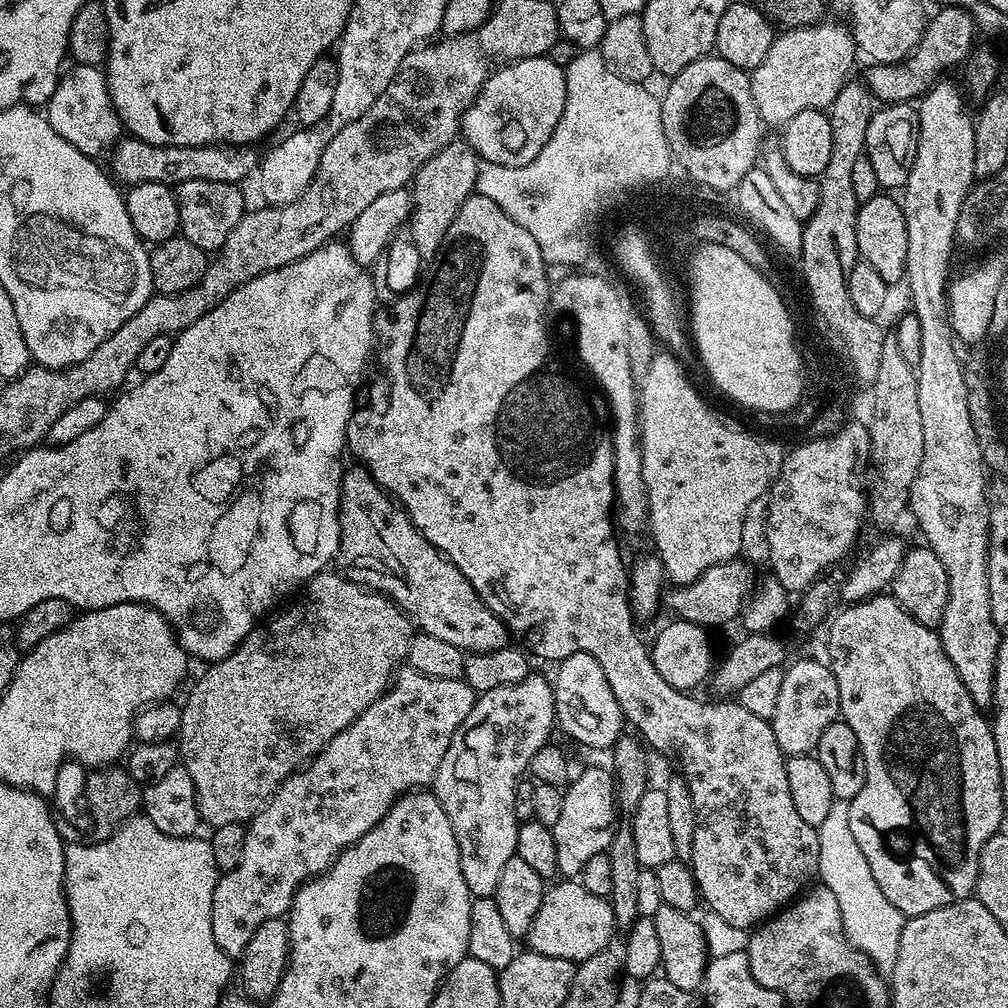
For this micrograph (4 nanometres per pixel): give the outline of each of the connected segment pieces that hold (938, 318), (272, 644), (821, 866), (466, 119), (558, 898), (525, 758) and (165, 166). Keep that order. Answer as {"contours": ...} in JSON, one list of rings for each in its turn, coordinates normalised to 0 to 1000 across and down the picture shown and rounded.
{"contours":[[[[934,77],[926,83],[923,90],[918,91],[911,99],[911,110],[913,112],[913,132],[911,133],[911,141],[909,142],[909,156],[905,162],[905,168],[901,174],[901,181],[895,188],[895,205],[897,207],[897,215],[899,216],[899,264],[897,265],[897,278],[901,282],[901,290],[905,293],[904,309],[908,310],[911,319],[915,323],[915,355],[911,355],[909,360],[909,378],[911,379],[911,403],[915,406],[915,462],[911,462],[911,470],[907,474],[907,482],[903,482],[903,494],[901,495],[901,504],[903,508],[909,511],[909,516],[913,519],[913,528],[917,531],[916,539],[924,544],[927,550],[931,550],[931,558],[935,558],[935,563],[938,565],[938,573],[940,574],[940,596],[938,597],[938,605],[935,609],[935,617],[932,621],[933,636],[935,637],[935,645],[938,645],[938,653],[942,653],[942,657],[946,660],[946,665],[950,669],[950,673],[954,673],[954,681],[958,681],[958,686],[962,688],[962,692],[966,692],[966,696],[973,704],[979,703],[984,698],[986,692],[986,681],[988,680],[988,650],[992,644],[992,633],[994,625],[986,617],[984,606],[982,605],[982,581],[980,580],[980,509],[982,507],[982,495],[980,496],[980,478],[976,474],[978,469],[978,461],[976,458],[974,446],[971,444],[971,438],[968,438],[966,421],[963,418],[962,403],[960,402],[959,381],[956,378],[957,362],[952,361],[952,353],[948,350],[950,344],[949,338],[946,336],[944,321],[940,317],[940,283],[942,281],[942,273],[940,274],[940,257],[944,254],[944,242],[949,241],[948,225],[950,224],[950,216],[952,209],[956,207],[961,190],[964,189],[964,184],[969,178],[966,169],[966,119],[960,115],[960,107],[956,104],[956,99],[952,96],[952,87],[948,83],[943,83],[940,77]]],[[[322,565],[305,575],[297,584],[294,593],[295,595],[291,599],[283,598],[269,612],[271,615],[267,619],[259,618],[250,623],[248,629],[244,629],[242,636],[223,655],[207,658],[203,662],[206,664],[199,669],[198,676],[191,681],[187,695],[182,696],[179,703],[180,718],[177,725],[179,754],[182,762],[188,768],[188,776],[192,776],[199,814],[210,821],[229,817],[245,818],[251,810],[255,810],[262,803],[266,793],[276,785],[278,777],[284,771],[299,765],[310,751],[314,750],[325,739],[327,732],[331,732],[336,726],[343,724],[343,720],[347,720],[347,716],[351,716],[351,712],[359,709],[383,686],[395,664],[405,654],[405,642],[411,630],[411,620],[393,598],[377,587],[370,587],[368,583],[360,583],[359,580],[352,579],[350,575],[344,575],[342,571],[337,570],[336,566]]],[[[829,794],[812,822],[812,873],[831,891],[841,934],[862,948],[866,956],[877,962],[884,961],[891,950],[891,935],[899,910],[871,883],[871,875],[867,875],[867,867],[863,867],[863,855],[859,855],[859,847],[851,843],[851,835],[847,835],[847,827],[843,827],[840,794]]],[[[547,55],[527,56],[521,60],[496,65],[485,74],[483,81],[476,87],[472,99],[462,108],[458,116],[458,135],[463,139],[477,160],[493,162],[494,165],[521,166],[530,160],[550,133],[555,118],[562,108],[563,85],[561,68],[548,61]]],[[[556,871],[552,878],[545,880],[538,891],[538,899],[534,899],[534,907],[530,907],[530,915],[522,930],[523,939],[534,946],[542,946],[546,950],[558,950],[574,954],[589,946],[600,943],[607,933],[607,925],[612,924],[611,912],[607,899],[602,892],[593,887],[585,887],[574,872]]],[[[526,669],[518,677],[510,677],[506,681],[490,681],[490,685],[475,688],[470,700],[466,704],[466,708],[462,708],[462,716],[458,716],[458,720],[454,720],[454,724],[450,728],[450,732],[435,760],[435,768],[430,772],[427,782],[428,785],[433,787],[435,796],[440,801],[442,808],[446,812],[448,822],[450,823],[450,831],[454,835],[454,851],[458,855],[458,871],[462,871],[462,879],[470,891],[474,889],[491,890],[494,871],[498,871],[498,862],[502,860],[502,855],[506,855],[506,851],[512,848],[512,836],[514,835],[514,823],[516,822],[516,817],[510,808],[512,776],[524,766],[526,752],[530,752],[530,748],[534,748],[534,744],[539,738],[545,737],[547,730],[544,729],[547,728],[548,722],[550,726],[552,721],[552,688],[549,676],[545,672],[543,675],[540,671]]],[[[123,137],[116,142],[110,152],[112,155],[109,171],[123,185],[141,181],[161,181],[168,185],[174,185],[181,181],[192,181],[193,179],[238,183],[253,167],[255,170],[256,164],[259,162],[259,152],[254,152],[254,149],[253,146],[244,143],[165,145],[150,143],[134,137]]]]}

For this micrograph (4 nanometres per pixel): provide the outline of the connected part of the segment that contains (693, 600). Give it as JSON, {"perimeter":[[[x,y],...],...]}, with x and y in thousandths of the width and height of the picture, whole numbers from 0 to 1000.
{"perimeter":[[[738,554],[721,556],[712,562],[704,562],[704,565],[688,573],[688,577],[668,582],[662,588],[661,603],[663,599],[670,614],[688,617],[703,625],[709,625],[713,619],[718,619],[729,611],[731,614],[737,608],[738,601],[747,590],[751,578],[752,570],[750,571],[749,565]]]}

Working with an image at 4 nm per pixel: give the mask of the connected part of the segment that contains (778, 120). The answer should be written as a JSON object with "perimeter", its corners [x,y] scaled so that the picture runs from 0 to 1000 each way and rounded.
{"perimeter":[[[821,23],[775,31],[767,39],[760,58],[756,58],[751,67],[745,68],[748,105],[752,105],[752,113],[759,124],[782,123],[784,117],[796,113],[796,109],[820,109],[827,97],[831,97],[831,89],[842,82],[841,70],[851,57],[849,41],[836,23]]]}

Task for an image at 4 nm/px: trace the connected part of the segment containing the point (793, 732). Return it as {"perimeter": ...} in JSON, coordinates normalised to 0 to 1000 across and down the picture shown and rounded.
{"perimeter":[[[816,654],[790,655],[778,663],[776,685],[772,688],[772,701],[765,712],[768,732],[772,732],[772,740],[779,751],[800,750],[809,747],[812,732],[833,710],[833,693],[831,692],[831,677],[824,663]]]}

